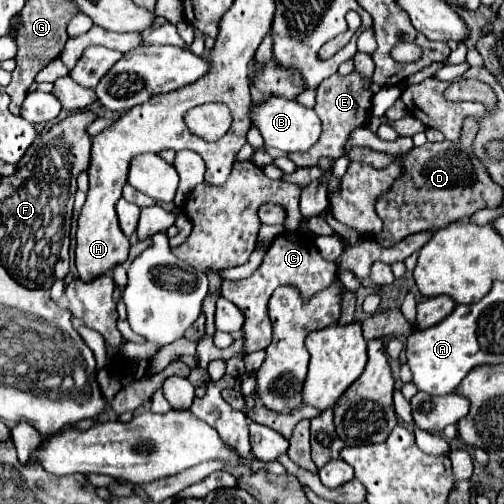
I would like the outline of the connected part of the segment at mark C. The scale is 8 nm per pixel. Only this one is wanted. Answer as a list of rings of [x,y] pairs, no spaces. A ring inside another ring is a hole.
[[[285,231],[279,237],[275,237],[269,245],[269,251],[265,253],[263,263],[259,269],[241,281],[225,281],[221,287],[221,295],[225,295],[231,303],[235,303],[243,315],[243,351],[253,353],[259,349],[267,349],[272,341],[272,325],[267,321],[267,301],[273,295],[273,291],[281,285],[293,285],[299,289],[303,299],[311,299],[319,291],[331,287],[337,281],[337,265],[325,261],[319,255],[319,249],[315,247],[313,237],[307,233],[297,233],[297,231]]]

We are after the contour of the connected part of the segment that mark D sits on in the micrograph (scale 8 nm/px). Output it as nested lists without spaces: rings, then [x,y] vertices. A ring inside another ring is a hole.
[[[473,129],[463,133],[457,143],[425,143],[423,147],[413,147],[409,153],[403,153],[403,179],[399,179],[387,195],[379,197],[379,203],[375,205],[377,215],[383,219],[383,231],[375,237],[377,243],[391,247],[407,235],[427,229],[443,229],[479,209],[495,209],[503,201],[503,189],[491,181],[485,167],[471,151],[475,135],[477,131]],[[413,177],[419,177],[419,189],[415,187]]]

